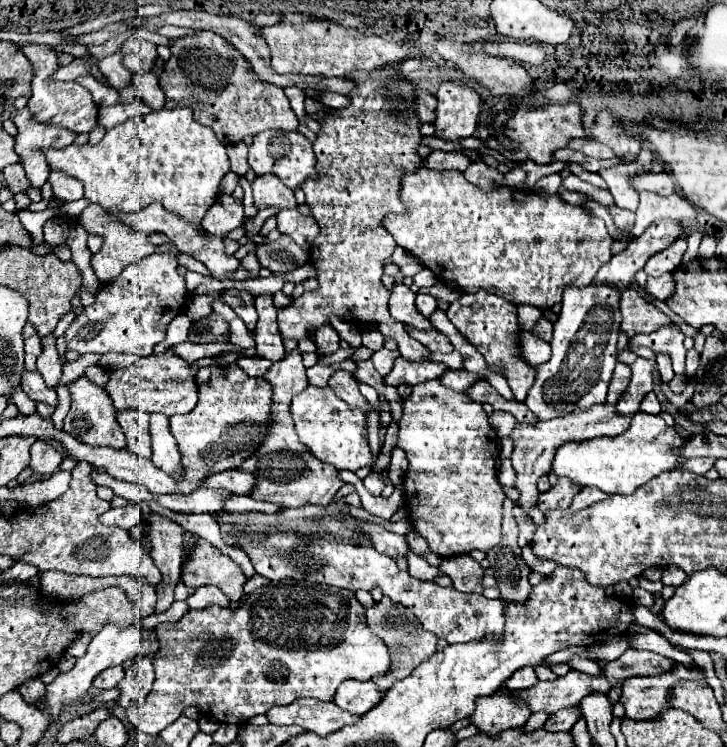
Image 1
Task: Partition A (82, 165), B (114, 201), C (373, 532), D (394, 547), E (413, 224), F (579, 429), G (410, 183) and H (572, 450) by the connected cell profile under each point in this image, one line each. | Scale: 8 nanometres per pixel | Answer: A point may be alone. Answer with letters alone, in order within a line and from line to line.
A B
C D
E G
F
H

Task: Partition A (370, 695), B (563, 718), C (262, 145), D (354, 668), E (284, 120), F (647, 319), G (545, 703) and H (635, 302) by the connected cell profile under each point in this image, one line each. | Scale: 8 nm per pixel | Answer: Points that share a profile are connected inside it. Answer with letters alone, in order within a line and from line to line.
A
B
C
D
E
F H
G

